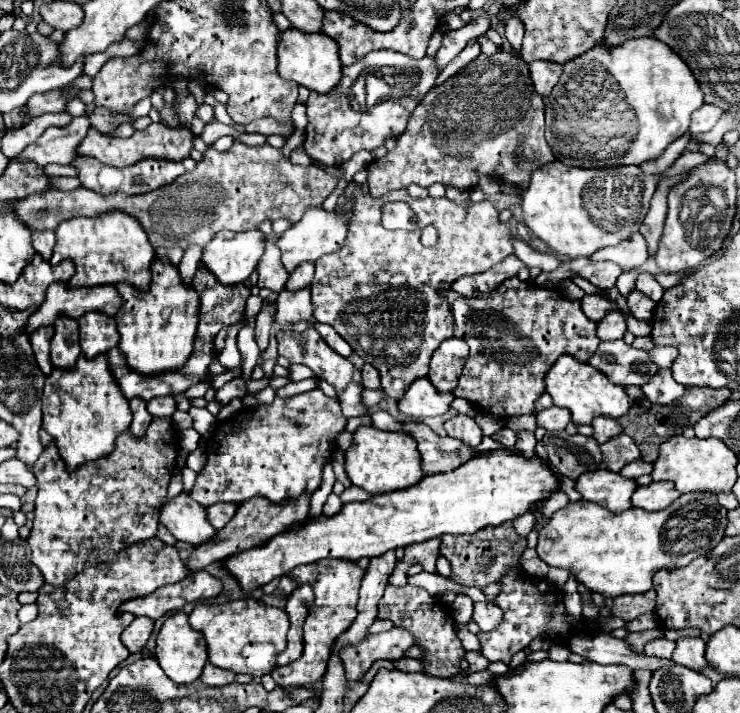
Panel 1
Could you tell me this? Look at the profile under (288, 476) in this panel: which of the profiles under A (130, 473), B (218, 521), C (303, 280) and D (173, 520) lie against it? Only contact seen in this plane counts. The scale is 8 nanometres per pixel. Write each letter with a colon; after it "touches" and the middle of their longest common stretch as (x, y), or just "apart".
A: apart
B: touches (223, 502)
C: apart
D: touches (197, 502)

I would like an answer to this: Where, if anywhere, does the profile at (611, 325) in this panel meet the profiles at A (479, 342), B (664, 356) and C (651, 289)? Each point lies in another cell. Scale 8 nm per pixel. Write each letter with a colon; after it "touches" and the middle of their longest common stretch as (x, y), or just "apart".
A: touches (596, 333)
B: apart
C: apart

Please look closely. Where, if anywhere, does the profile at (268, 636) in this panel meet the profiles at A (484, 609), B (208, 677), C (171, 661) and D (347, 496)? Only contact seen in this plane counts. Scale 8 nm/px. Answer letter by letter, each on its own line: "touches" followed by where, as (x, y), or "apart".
A: apart
B: touches (222, 667)
C: touches (202, 634)
D: apart

